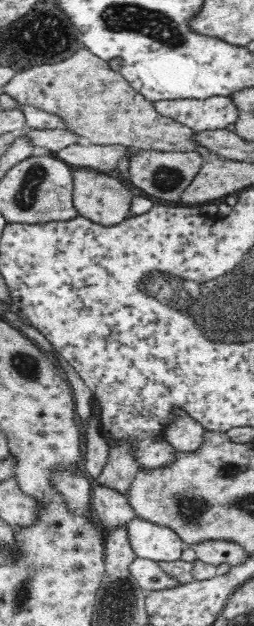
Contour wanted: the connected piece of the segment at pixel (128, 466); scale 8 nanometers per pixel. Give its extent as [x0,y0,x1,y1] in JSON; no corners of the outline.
[94,442,139,494]

